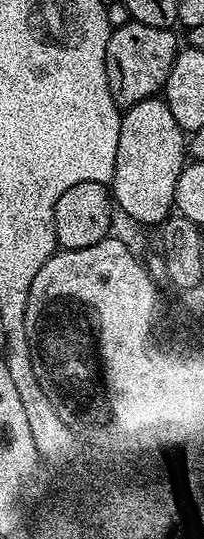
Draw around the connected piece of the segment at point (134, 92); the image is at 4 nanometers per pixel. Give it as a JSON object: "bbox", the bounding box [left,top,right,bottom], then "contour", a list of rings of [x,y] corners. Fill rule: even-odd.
{"bbox":[105,20,179,107],"contour":[[[132,20],[110,33],[105,63],[109,87],[118,107],[134,106],[164,91],[165,81],[179,53],[177,38],[173,33],[172,29],[151,28]]]}

